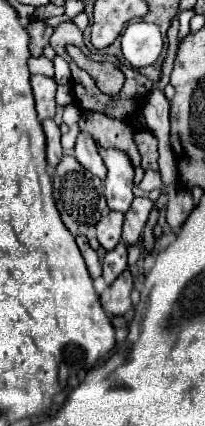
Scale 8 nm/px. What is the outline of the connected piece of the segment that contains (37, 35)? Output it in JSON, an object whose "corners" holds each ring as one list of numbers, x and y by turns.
{"corners":[[32,19,28,25,26,25,32,41,30,41,30,49,32,49,32,55,34,57,40,57,44,47,48,45,54,29,46,23,46,21,40,21,40,19]]}

